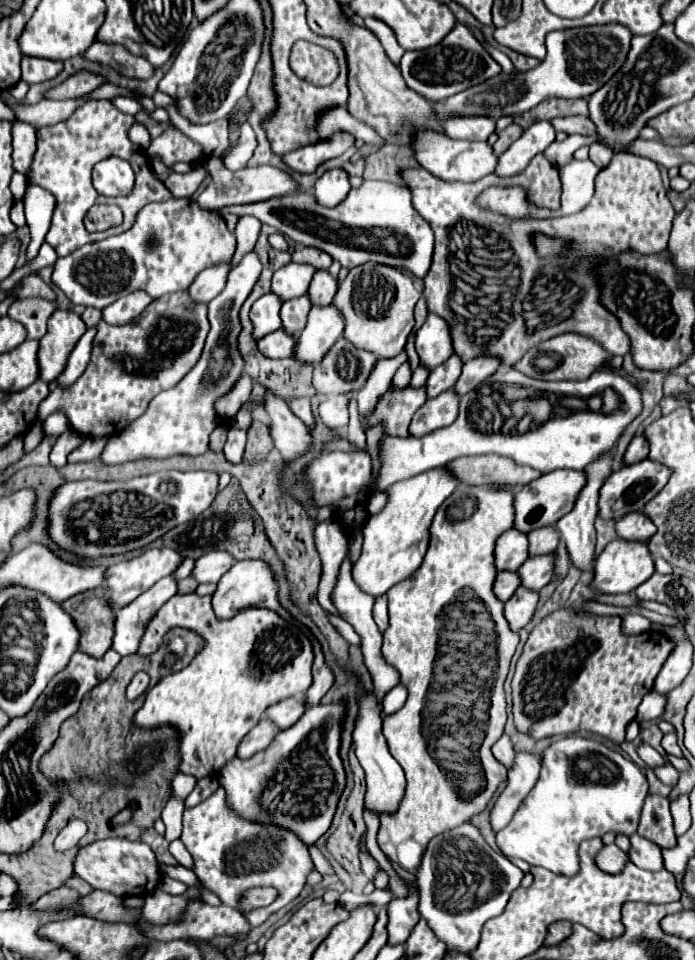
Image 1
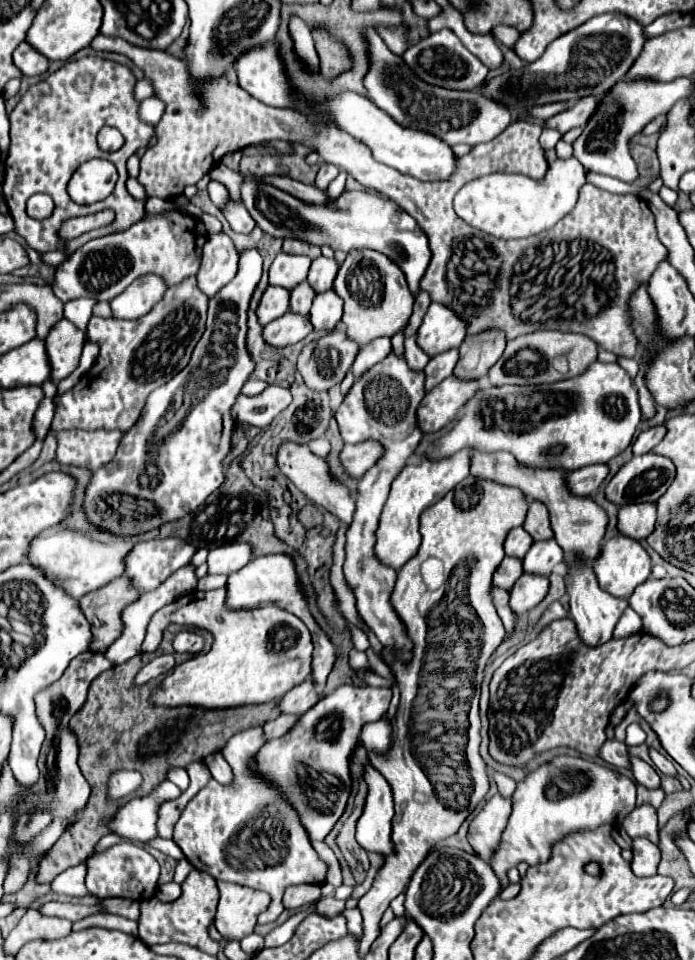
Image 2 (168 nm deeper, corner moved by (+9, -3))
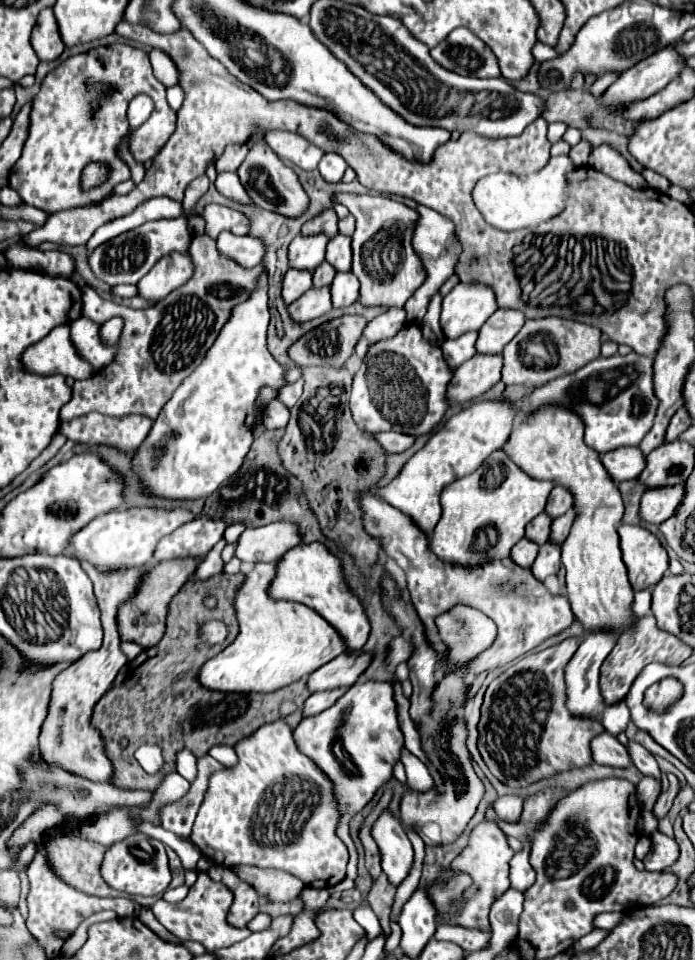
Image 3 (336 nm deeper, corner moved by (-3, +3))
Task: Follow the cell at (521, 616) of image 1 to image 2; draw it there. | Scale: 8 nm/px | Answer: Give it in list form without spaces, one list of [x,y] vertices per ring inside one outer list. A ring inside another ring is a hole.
[[[524,573],[510,589],[510,607],[522,615],[536,607],[548,593],[548,577]]]

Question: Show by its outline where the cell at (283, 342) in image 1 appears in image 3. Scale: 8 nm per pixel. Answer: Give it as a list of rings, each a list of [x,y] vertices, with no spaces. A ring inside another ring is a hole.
[[[330,287],[310,289],[310,291],[306,291],[300,299],[296,299],[294,303],[288,305],[290,319],[292,319],[294,323],[312,321],[312,319],[316,319],[316,317],[322,317],[322,315],[328,313],[330,309],[332,309]]]

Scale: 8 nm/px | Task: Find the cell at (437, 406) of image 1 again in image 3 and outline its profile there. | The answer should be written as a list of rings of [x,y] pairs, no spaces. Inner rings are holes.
[[[474,355],[454,371],[446,387],[448,403],[466,403],[484,395],[500,381],[502,355]]]

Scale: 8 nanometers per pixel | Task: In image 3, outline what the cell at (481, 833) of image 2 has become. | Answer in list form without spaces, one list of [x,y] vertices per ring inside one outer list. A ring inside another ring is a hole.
[[[484,819],[474,827],[466,849],[452,861],[454,869],[466,871],[474,879],[474,891],[466,891],[466,901],[454,909],[454,913],[458,913],[454,923],[458,923],[460,927],[470,927],[470,929],[472,927],[490,929],[490,923],[488,923],[490,907],[496,901],[496,897],[500,897],[510,887],[510,877],[508,877],[510,865],[508,863],[512,857],[514,857],[514,851],[510,849],[506,841],[506,833],[500,829],[496,821]]]

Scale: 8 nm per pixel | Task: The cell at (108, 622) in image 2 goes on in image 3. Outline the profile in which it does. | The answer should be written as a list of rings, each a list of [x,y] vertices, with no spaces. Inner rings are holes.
[[[174,559],[174,561],[162,561],[152,565],[144,575],[142,581],[138,583],[136,595],[122,603],[118,611],[118,633],[122,641],[134,641],[142,645],[144,649],[156,645],[162,635],[164,635],[164,623],[166,623],[166,613],[168,613],[168,603],[170,599],[180,591],[180,587],[190,579],[190,575],[196,569],[194,559]]]

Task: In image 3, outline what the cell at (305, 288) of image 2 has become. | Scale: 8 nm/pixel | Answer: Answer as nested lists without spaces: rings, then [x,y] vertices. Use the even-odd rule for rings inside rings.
[[[324,261],[322,265],[318,265],[318,267],[314,269],[314,273],[312,273],[312,277],[314,277],[314,289],[318,289],[318,287],[328,287],[328,285],[332,283],[334,275],[336,275],[334,267],[330,267],[326,261]]]

